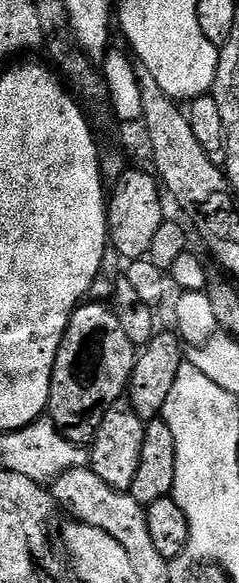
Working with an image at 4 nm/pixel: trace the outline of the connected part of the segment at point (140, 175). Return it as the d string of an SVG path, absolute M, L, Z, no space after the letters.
M121 170L115 180L116 188L111 188L108 205L108 242L111 250L117 251L124 261L143 259L147 256L152 238L158 234L158 225L166 222L162 196L162 184L151 170Z

